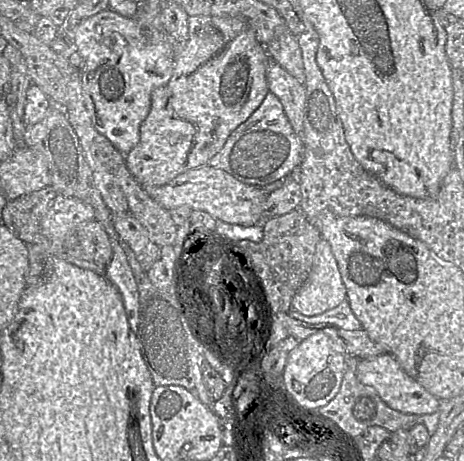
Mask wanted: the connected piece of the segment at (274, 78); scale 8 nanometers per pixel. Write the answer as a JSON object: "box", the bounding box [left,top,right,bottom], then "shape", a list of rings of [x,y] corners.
{"box":[266,57,306,136],"shape":[[[270,57],[267,61],[266,79],[269,92],[280,100],[294,132],[300,136],[303,130],[306,103],[303,82],[290,75]]]}

